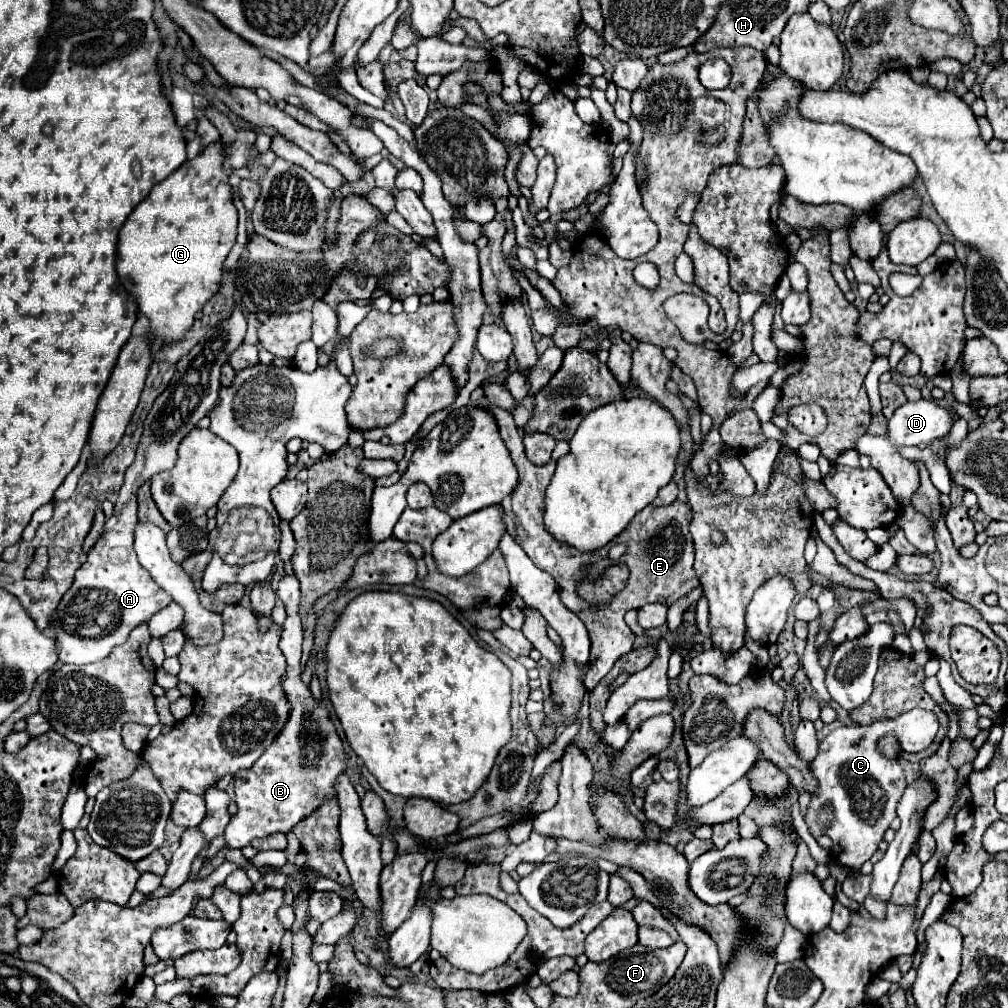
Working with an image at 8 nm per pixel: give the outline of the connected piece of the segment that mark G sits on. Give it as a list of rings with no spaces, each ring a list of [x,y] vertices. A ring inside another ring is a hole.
[[[217,140],[213,142],[213,146],[205,146],[205,150],[201,154],[197,154],[195,158],[191,158],[185,164],[179,166],[179,170],[175,170],[173,174],[169,174],[169,178],[165,178],[163,182],[157,182],[157,186],[153,186],[153,190],[149,192],[149,198],[143,198],[141,204],[137,204],[133,208],[133,212],[129,214],[129,218],[125,220],[121,232],[119,232],[119,246],[117,246],[117,274],[119,274],[119,280],[121,284],[125,286],[125,290],[129,294],[135,296],[137,304],[139,304],[139,312],[143,312],[149,322],[151,322],[151,340],[155,342],[157,338],[163,340],[163,342],[177,342],[183,338],[185,330],[195,322],[197,314],[201,312],[203,304],[219,290],[219,282],[221,282],[221,268],[223,268],[223,262],[229,254],[229,250],[233,248],[235,244],[235,236],[237,236],[237,208],[233,204],[233,190],[231,190],[231,184],[229,184],[229,174],[225,172],[225,142]]]

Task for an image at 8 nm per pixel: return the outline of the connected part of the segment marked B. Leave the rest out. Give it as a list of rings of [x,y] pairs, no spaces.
[[[285,574],[279,580],[277,596],[283,600],[287,610],[287,620],[281,634],[281,650],[287,658],[287,674],[283,680],[285,696],[291,702],[291,716],[275,742],[265,750],[265,754],[247,770],[239,770],[235,778],[235,802],[239,812],[231,816],[225,830],[225,840],[229,848],[249,846],[253,838],[263,838],[273,832],[291,830],[301,818],[305,818],[313,808],[317,808],[323,798],[335,796],[333,782],[347,768],[347,756],[343,742],[329,718],[329,710],[317,704],[311,690],[301,682],[301,642],[303,628],[299,616],[299,582],[295,574]]]

